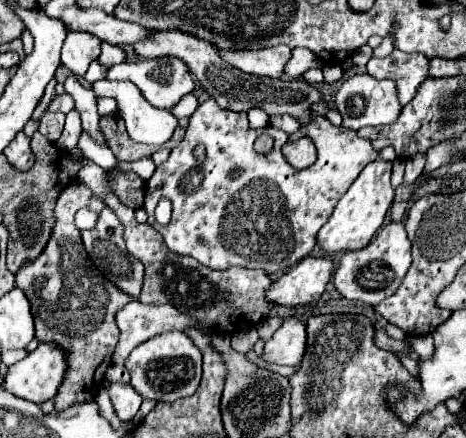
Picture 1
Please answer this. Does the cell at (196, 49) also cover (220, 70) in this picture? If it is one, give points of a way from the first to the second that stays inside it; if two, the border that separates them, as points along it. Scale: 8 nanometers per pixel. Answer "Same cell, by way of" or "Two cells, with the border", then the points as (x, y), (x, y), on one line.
Same cell, by way of (212, 55)

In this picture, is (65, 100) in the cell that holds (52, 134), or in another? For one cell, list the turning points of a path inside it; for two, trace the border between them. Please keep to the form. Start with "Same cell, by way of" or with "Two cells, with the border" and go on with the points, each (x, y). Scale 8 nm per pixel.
Two cells, with the border (46, 113), (48, 114), (49, 112), (62, 112), (63, 114), (66, 114)

